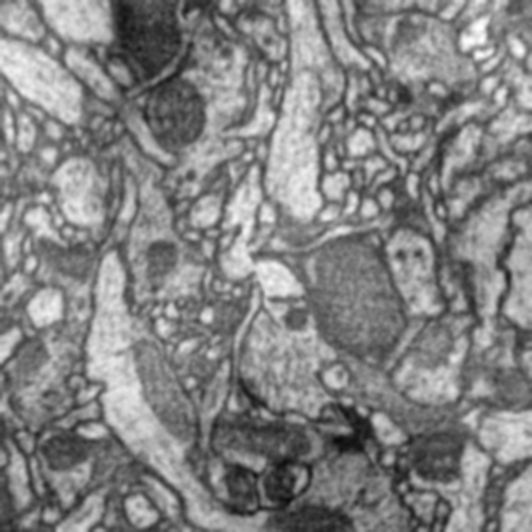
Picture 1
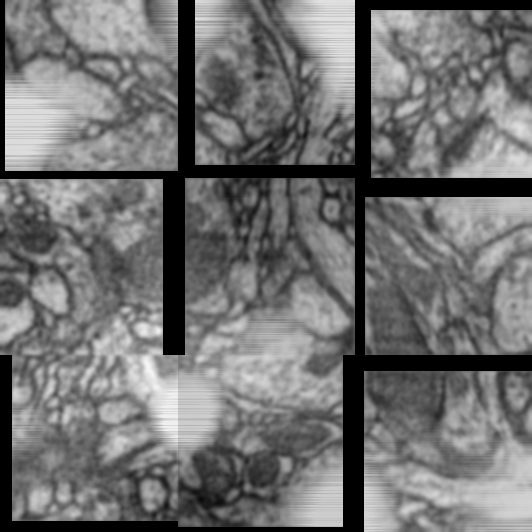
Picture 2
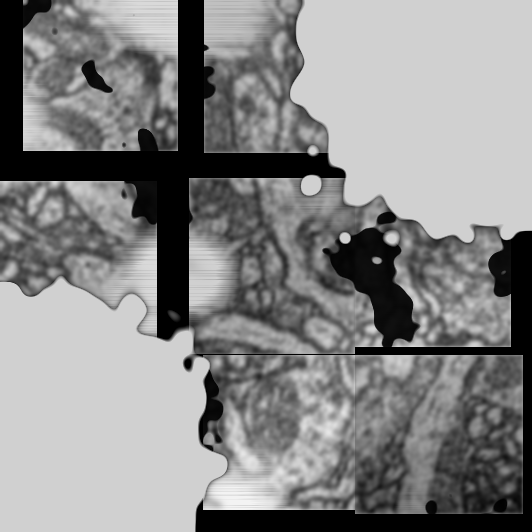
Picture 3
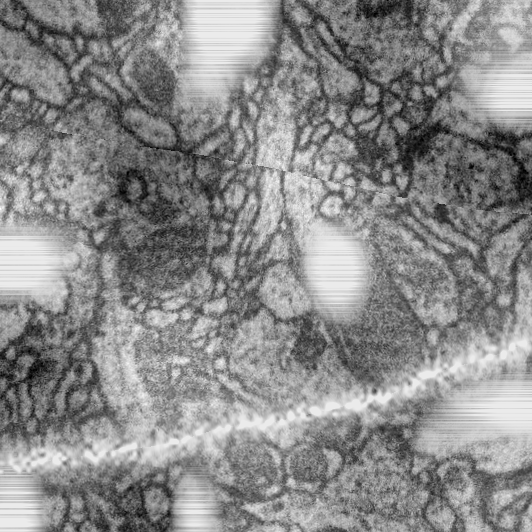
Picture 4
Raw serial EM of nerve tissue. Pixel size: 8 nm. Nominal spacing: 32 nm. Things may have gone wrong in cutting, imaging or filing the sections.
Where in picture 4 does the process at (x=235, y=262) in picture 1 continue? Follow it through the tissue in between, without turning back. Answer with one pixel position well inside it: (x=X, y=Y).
(x=268, y=220)

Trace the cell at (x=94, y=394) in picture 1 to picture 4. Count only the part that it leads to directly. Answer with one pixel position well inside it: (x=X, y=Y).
(x=77, y=402)

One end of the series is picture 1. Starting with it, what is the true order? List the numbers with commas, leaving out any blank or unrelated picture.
1, 3, 4, 2

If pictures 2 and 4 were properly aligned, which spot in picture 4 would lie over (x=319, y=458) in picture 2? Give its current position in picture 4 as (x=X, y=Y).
(x=366, y=451)

